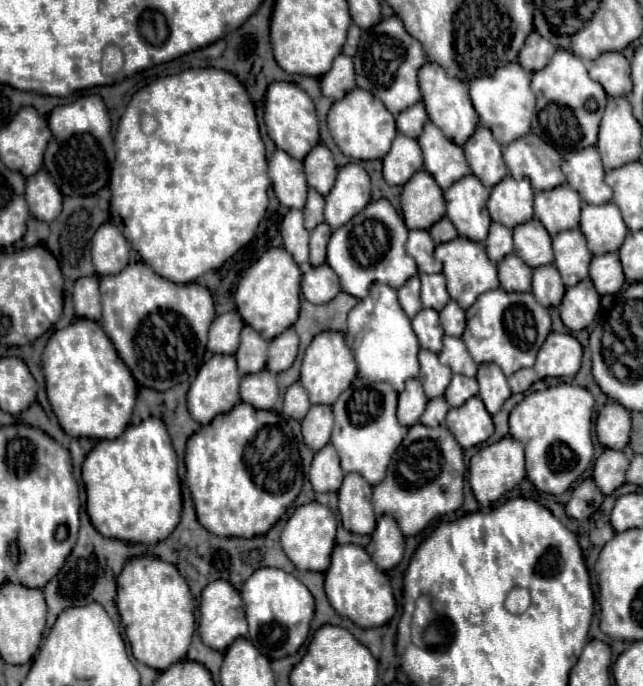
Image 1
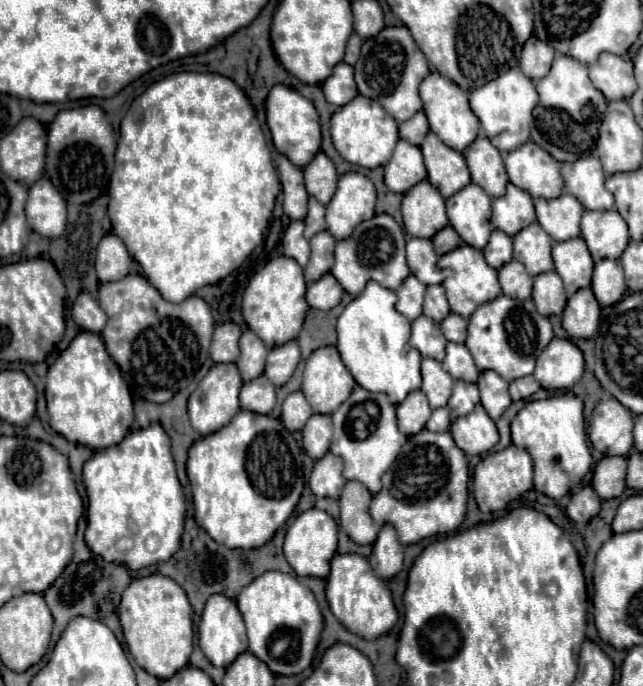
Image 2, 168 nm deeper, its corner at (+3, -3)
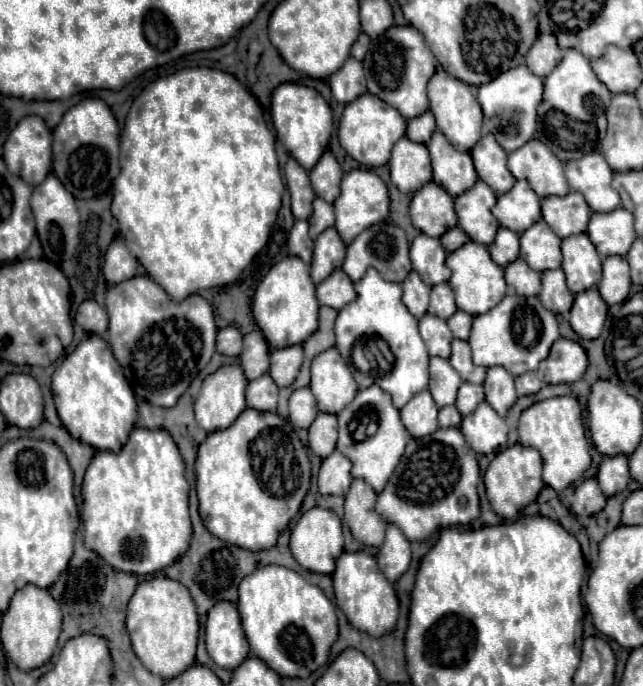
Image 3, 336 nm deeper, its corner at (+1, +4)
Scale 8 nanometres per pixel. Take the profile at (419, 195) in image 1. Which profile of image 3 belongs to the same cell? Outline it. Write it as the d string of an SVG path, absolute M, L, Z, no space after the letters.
M432 181L414 193L410 203L410 217L414 227L432 237L442 237L458 223L452 197Z

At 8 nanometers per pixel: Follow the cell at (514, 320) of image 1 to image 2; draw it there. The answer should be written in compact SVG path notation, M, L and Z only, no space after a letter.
M502 294L476 308L468 320L468 338L464 344L470 350L478 370L494 370L510 382L532 374L538 354L552 338L554 334L550 320L536 312L532 300L518 300Z

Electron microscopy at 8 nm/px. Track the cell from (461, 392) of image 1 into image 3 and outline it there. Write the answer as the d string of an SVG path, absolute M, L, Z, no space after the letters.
M462 383L460 391L458 391L458 399L456 399L456 407L462 415L470 415L472 411L476 411L478 403L484 401L484 387L476 385L476 383Z

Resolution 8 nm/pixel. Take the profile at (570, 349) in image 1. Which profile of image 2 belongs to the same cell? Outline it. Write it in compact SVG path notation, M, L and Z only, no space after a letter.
M554 338L538 356L534 378L546 390L570 388L584 372L584 358L578 346L566 338Z

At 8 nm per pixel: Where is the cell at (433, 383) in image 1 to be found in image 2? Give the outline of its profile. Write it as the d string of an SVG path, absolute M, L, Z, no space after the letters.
M434 358L422 360L422 386L420 390L428 396L430 408L446 406L452 390L452 376L442 368L442 364Z

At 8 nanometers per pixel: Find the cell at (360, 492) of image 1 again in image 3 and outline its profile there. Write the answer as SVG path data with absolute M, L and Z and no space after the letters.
M354 479L346 495L344 523L350 527L354 539L368 547L380 547L384 543L386 527L384 519L376 515L376 493L364 479Z

